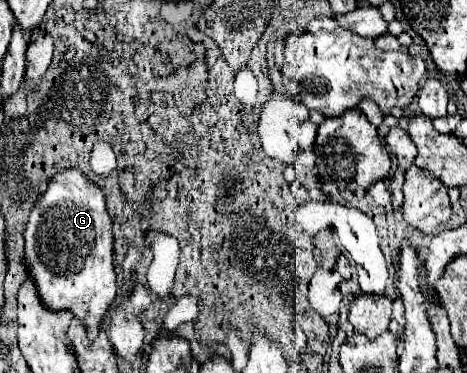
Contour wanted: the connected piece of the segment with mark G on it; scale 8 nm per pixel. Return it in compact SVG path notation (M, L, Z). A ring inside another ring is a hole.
M63 169L49 179L49 187L41 201L31 209L25 229L25 259L29 273L35 277L41 301L49 309L71 309L73 315L87 327L89 339L95 339L99 325L117 295L113 269L113 233L111 217L105 209L103 191L89 181L81 169Z

